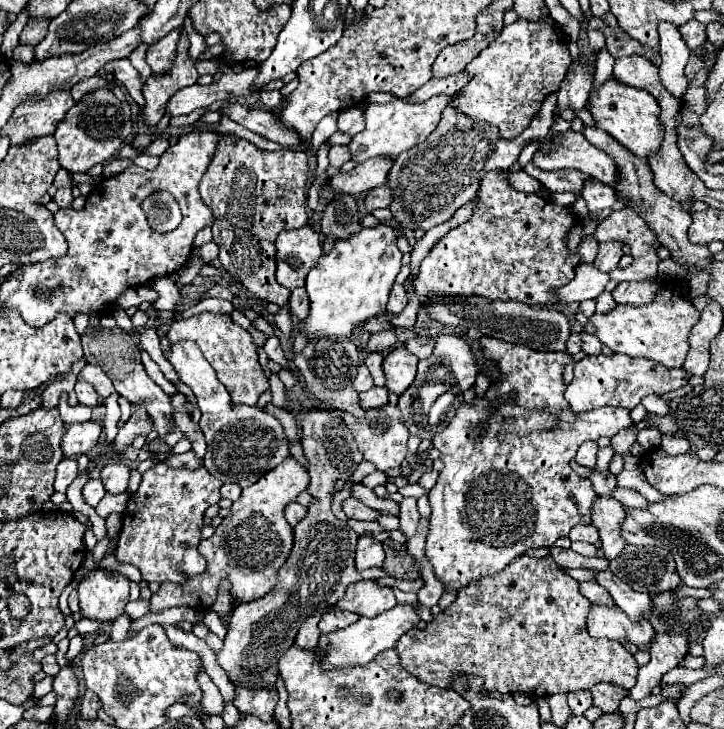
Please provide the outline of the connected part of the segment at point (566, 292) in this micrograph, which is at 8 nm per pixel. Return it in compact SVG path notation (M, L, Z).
M578 264L578 274L560 288L554 288L552 294L560 304L570 304L570 302L582 302L588 298L596 298L600 292L604 292L606 282L610 280L608 274L602 274L590 264Z

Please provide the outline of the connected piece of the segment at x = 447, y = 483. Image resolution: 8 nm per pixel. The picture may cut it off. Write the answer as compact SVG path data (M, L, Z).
M490 336L480 338L480 350L488 360L498 364L500 376L494 378L494 384L490 384L484 396L462 402L454 420L432 438L434 448L442 454L444 470L428 494L432 518L424 554L436 578L444 584L444 592L458 592L478 578L500 572L528 548L550 548L560 536L568 536L576 524L590 524L590 508L598 494L590 480L574 474L570 460L576 456L582 442L596 442L600 436L612 438L620 430L632 426L630 410L618 408L574 414L574 422L564 422L554 414L570 410L564 398L564 368L572 364L574 358L568 352L534 352L522 344L510 344Z

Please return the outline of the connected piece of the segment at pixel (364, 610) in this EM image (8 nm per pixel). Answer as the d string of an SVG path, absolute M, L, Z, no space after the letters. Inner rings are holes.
M362 580L348 586L344 598L336 604L336 608L372 618L380 612L386 612L388 608L394 608L394 604L396 598L392 594L392 588L382 588L372 580Z

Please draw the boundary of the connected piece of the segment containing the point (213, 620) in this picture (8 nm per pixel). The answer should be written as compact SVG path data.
M208 610L207 613L205 613L203 623L207 628L211 628L220 638L225 637L227 628L222 624L219 616L213 610Z

